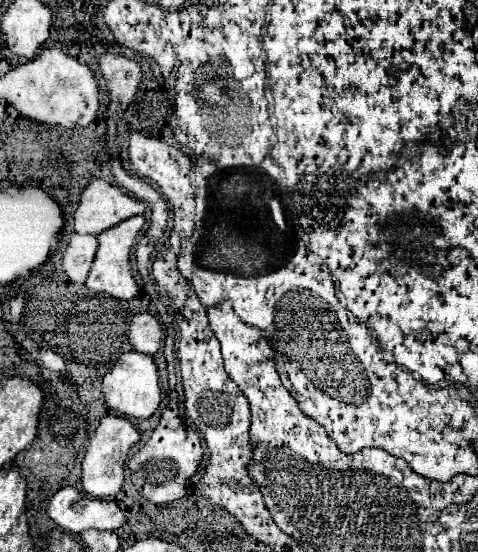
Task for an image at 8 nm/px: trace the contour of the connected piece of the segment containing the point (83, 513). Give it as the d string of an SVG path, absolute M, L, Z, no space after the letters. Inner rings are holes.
M72 486L60 488L48 502L48 518L60 528L80 534L84 530L118 530L126 524L124 512L116 502L90 500Z

